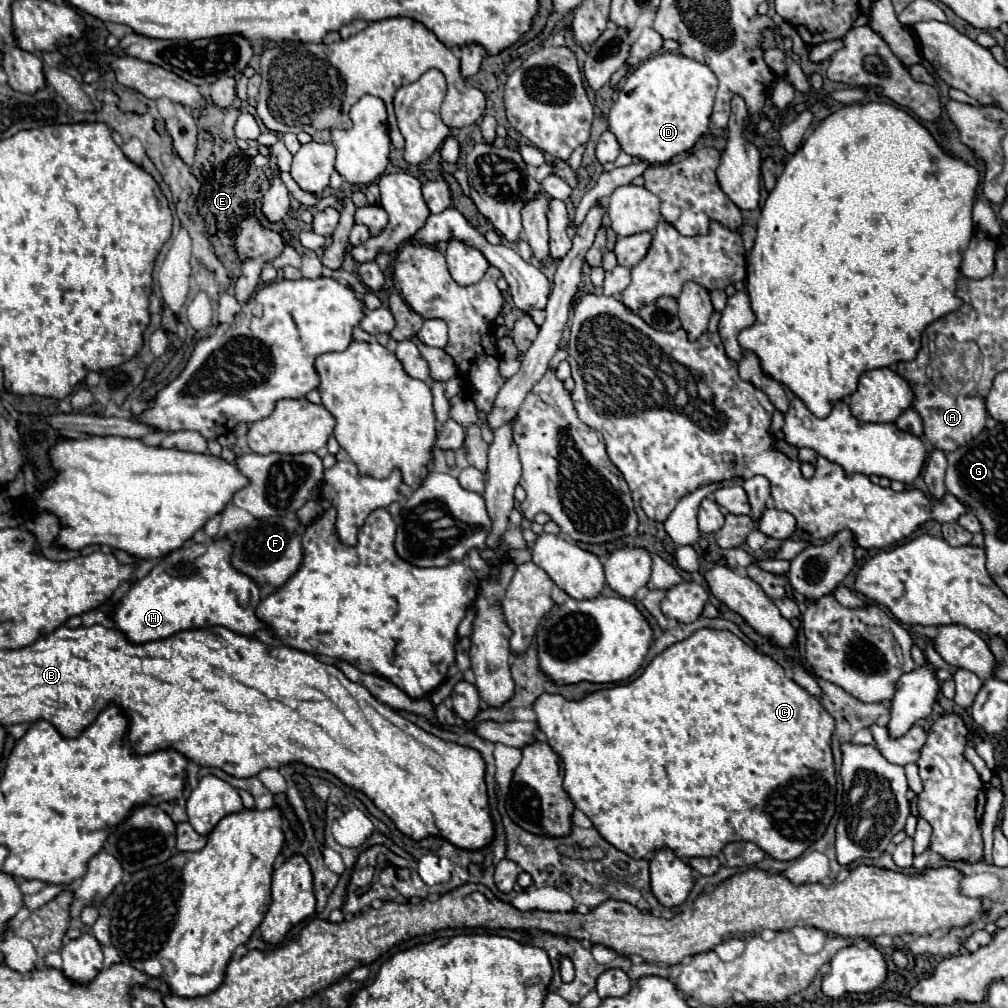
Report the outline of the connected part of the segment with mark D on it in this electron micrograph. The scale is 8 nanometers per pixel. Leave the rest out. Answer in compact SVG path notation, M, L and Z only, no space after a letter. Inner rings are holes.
M675 53L655 55L639 63L627 75L609 111L609 131L617 137L621 151L631 157L649 163L665 163L689 151L707 131L715 91L717 77L707 65Z

